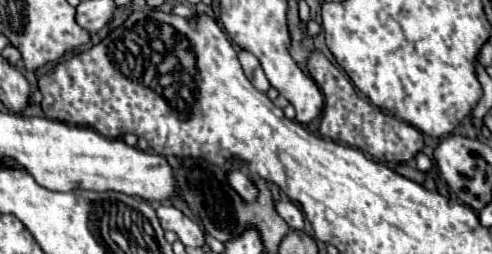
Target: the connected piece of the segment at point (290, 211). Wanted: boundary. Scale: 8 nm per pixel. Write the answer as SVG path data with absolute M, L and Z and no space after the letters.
M280 199L280 201L274 203L274 207L276 207L278 215L283 219L289 219L289 226L291 228L295 228L295 230L304 229L304 215L292 201Z

